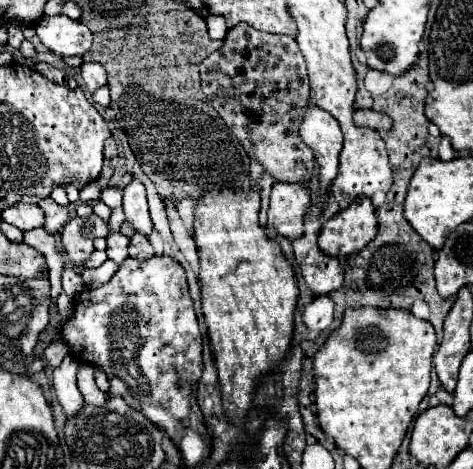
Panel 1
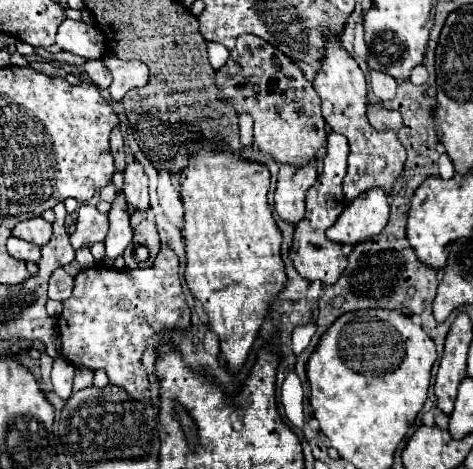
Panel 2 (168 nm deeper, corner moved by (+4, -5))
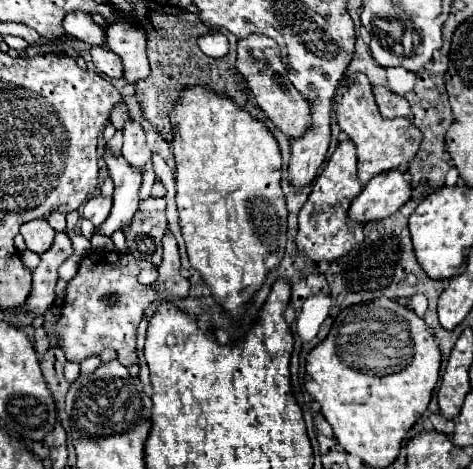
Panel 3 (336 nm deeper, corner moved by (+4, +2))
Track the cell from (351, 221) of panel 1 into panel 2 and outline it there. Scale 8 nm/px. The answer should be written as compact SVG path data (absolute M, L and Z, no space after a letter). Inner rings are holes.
M368 189L352 201L340 219L326 231L328 239L342 245L356 245L372 235L378 235L388 223L390 203L384 189Z

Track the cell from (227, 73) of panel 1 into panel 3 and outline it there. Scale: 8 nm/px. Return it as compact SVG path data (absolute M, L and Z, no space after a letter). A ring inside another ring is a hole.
M250 34L242 40L238 40L236 54L238 54L236 70L248 82L248 86L256 98L256 104L262 108L266 118L272 120L272 124L278 130L282 130L290 140L304 136L306 130L312 128L312 106L304 98L304 94L298 92L292 86L292 82L288 80L288 70L286 70L286 64L282 62L280 48L278 48L276 40L262 36L262 34Z

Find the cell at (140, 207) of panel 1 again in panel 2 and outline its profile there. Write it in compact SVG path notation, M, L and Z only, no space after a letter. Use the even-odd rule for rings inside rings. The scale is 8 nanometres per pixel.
M130 161L124 169L124 195L138 211L148 209L148 175L138 161Z

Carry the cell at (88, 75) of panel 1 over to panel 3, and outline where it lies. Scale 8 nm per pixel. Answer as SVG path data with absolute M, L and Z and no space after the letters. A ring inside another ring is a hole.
M96 46L90 50L90 54L92 54L92 62L100 74L104 74L106 78L120 78L122 76L120 58L114 52L110 52L106 46Z

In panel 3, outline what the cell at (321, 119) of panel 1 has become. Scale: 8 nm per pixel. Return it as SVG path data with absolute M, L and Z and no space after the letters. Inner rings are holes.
M350 140L338 142L334 154L330 156L322 174L314 180L312 192L298 214L298 234L296 248L300 254L308 256L312 262L334 262L348 254L354 246L364 240L364 226L348 220L346 212L356 194L362 192L362 184L356 180L356 148Z

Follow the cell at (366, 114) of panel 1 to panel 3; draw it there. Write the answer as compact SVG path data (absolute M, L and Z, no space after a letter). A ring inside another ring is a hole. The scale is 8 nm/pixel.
M376 86L374 88L374 98L378 104L378 110L382 114L382 118L406 118L410 112L408 100L400 94L390 92L388 88Z

